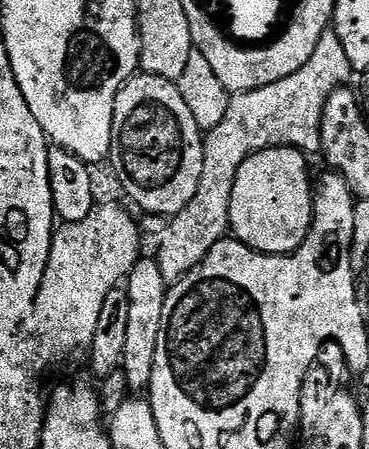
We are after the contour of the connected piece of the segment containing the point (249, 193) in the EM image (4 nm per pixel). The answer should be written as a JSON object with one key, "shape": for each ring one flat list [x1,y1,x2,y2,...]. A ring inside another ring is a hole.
{"shape":[[290,146,251,154,238,168,230,200,231,233,259,254,291,256,308,238,312,224,313,183,308,180,308,162]]}

